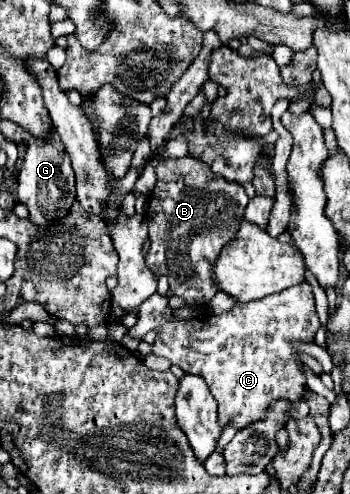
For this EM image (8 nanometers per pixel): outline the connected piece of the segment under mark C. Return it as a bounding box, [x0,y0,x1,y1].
[127,282,320,428]

